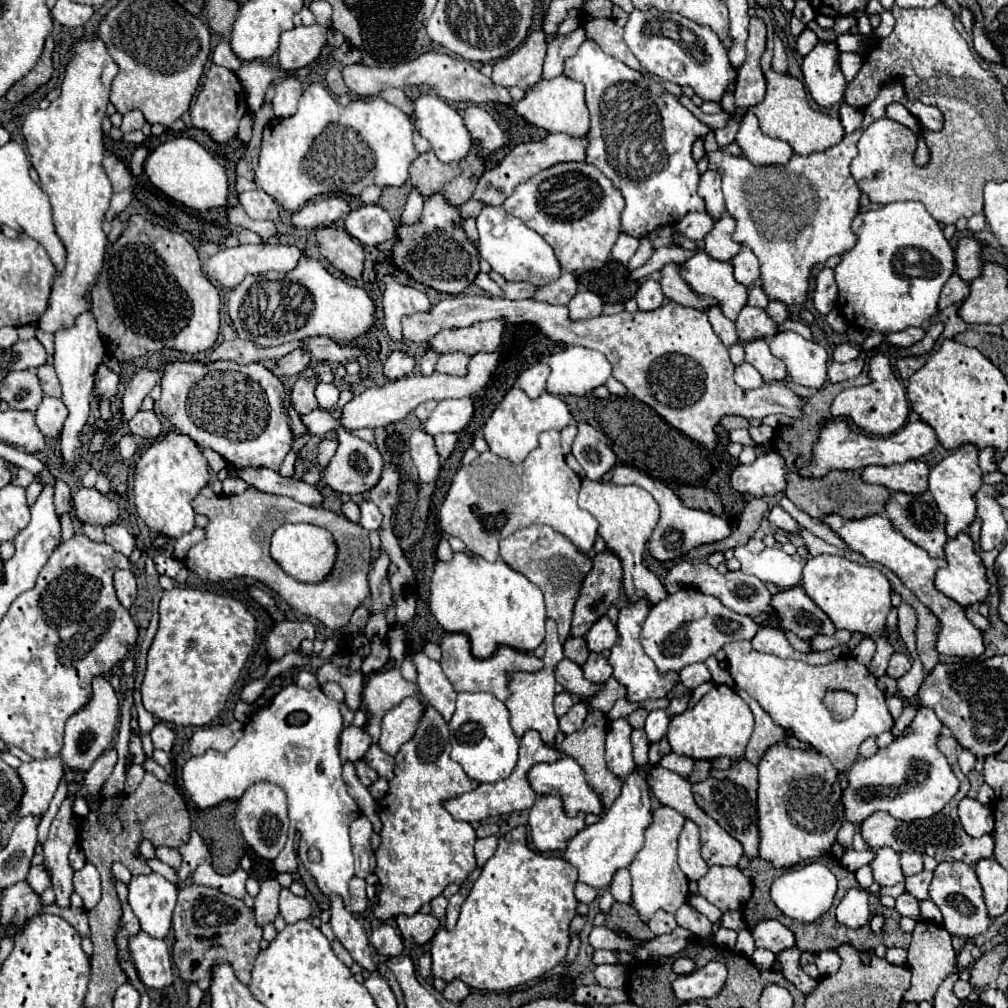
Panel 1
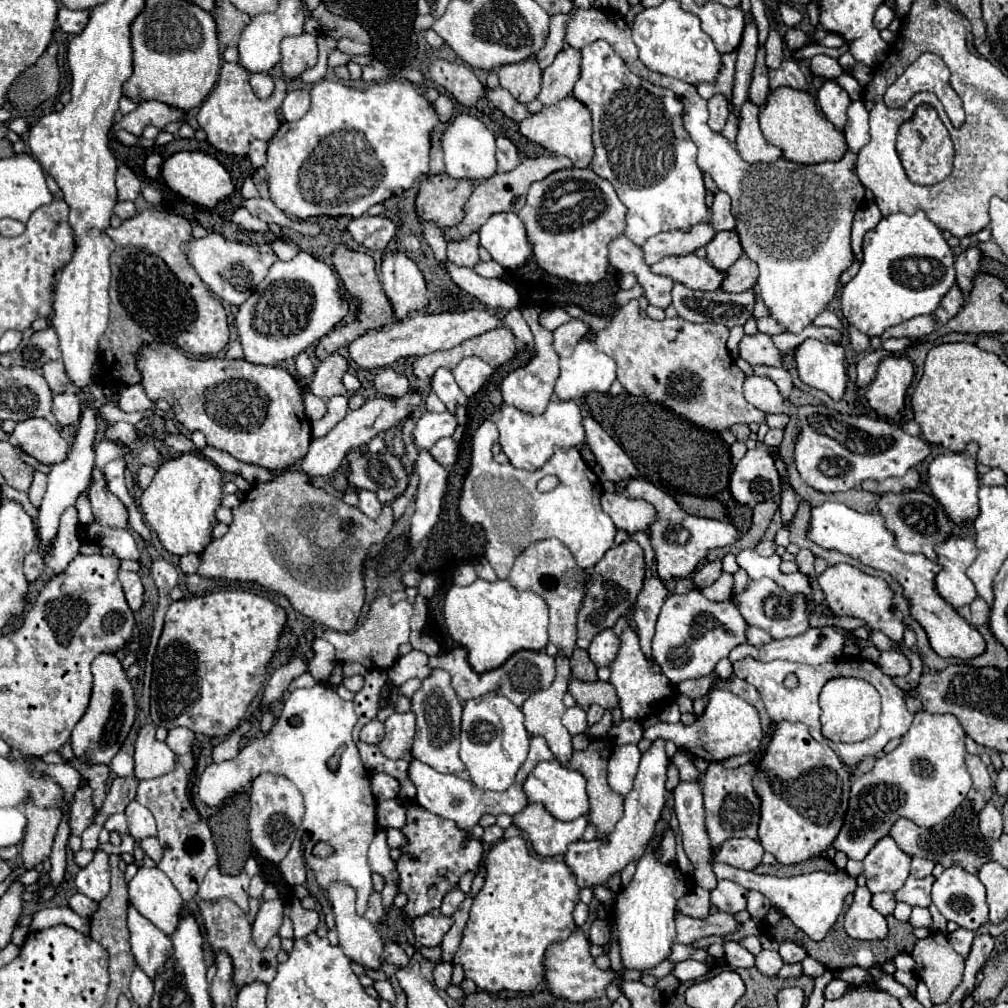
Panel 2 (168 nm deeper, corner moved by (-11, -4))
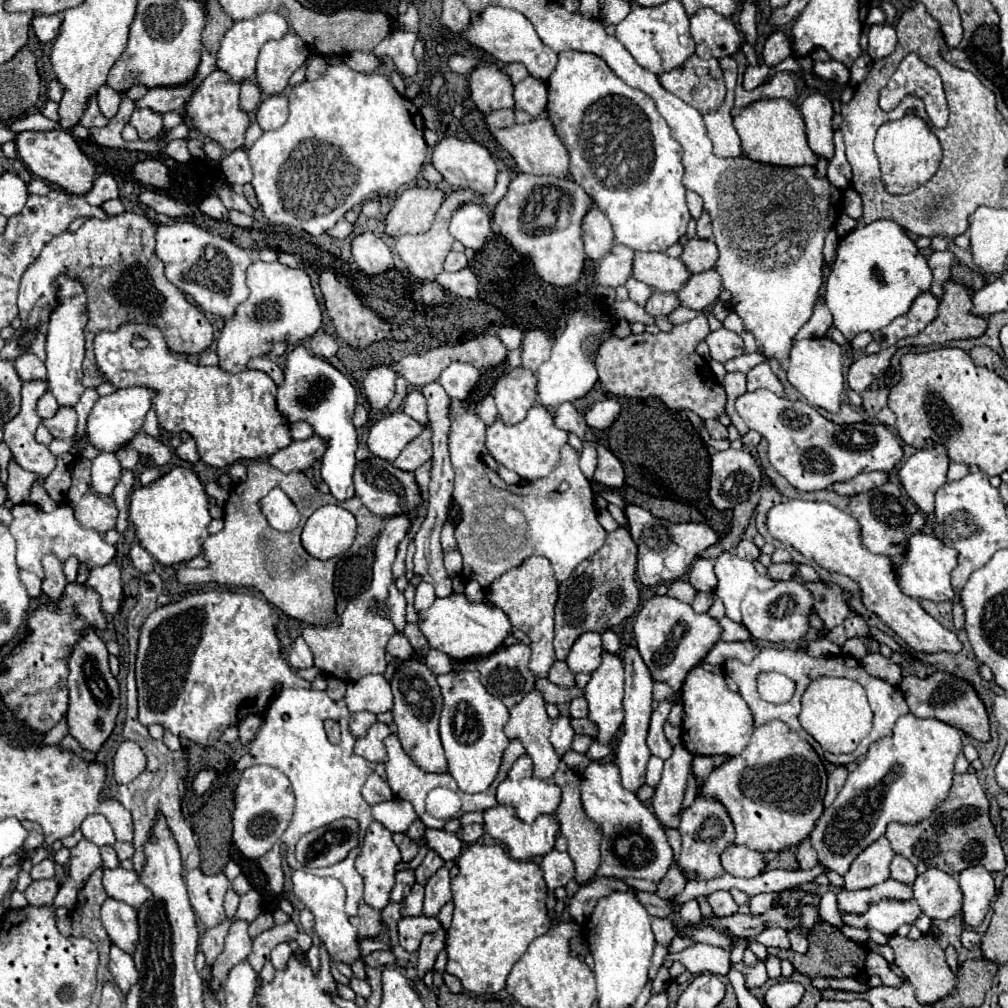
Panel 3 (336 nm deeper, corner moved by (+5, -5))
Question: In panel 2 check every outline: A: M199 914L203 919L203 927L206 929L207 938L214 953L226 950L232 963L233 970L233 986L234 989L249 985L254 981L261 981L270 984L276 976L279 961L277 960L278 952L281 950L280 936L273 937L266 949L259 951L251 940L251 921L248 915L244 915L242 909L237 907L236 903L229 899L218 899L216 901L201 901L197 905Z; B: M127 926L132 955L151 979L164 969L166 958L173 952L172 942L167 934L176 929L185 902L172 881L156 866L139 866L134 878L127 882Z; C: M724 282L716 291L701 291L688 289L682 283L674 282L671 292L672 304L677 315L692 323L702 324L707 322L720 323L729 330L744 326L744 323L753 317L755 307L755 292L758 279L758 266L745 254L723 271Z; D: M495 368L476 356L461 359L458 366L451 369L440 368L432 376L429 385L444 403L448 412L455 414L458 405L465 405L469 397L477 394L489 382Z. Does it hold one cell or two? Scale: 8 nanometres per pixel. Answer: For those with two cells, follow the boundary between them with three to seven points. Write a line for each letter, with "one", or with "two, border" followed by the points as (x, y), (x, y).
A: one
B: two, border (129, 904), (133, 905), (166, 934)
C: two, border (753, 289), (748, 288), (740, 292), (718, 290)
D: two, border (452, 370), (451, 373), (455, 382), (468, 398)

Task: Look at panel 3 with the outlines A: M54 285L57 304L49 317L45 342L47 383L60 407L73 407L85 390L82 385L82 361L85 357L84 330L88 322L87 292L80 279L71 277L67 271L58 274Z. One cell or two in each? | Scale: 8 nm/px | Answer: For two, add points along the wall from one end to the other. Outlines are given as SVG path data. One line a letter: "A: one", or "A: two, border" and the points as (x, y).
A: one

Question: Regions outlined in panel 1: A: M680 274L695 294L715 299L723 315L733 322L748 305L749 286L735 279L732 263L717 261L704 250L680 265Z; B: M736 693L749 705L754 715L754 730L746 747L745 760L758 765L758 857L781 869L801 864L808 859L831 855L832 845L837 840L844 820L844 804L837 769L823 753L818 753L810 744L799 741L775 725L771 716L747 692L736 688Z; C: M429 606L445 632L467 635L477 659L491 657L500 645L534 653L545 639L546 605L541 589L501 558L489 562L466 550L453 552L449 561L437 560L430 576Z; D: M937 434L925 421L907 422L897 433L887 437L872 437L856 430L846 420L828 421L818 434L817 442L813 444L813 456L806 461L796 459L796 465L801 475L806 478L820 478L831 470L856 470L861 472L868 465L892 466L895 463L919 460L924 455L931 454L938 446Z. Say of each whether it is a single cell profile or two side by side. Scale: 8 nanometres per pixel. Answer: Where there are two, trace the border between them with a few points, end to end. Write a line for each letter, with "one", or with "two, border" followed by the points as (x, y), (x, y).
A: one
B: two, border (812, 749), (804, 750), (789, 747), (783, 742), (777, 742), (764, 753), (758, 764)
C: one
D: one

